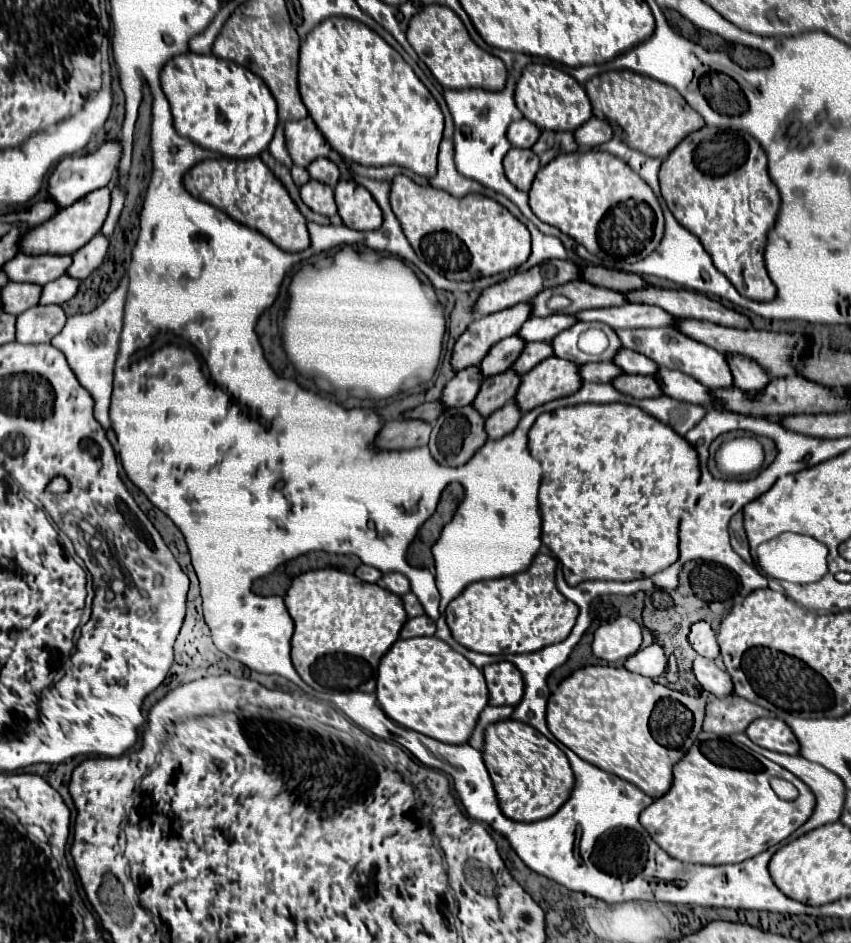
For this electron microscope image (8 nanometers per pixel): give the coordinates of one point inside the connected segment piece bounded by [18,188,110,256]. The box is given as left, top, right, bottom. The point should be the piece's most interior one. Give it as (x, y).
(69, 229)

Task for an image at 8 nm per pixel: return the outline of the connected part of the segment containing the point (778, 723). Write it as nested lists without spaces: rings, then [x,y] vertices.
[[[760,718],[746,728],[746,736],[768,750],[782,754],[798,754],[800,746],[788,724],[780,718]]]

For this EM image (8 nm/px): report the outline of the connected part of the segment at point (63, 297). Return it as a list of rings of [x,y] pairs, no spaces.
[[[64,274],[56,282],[48,282],[48,286],[42,288],[42,296],[40,296],[38,304],[44,304],[44,306],[64,304],[76,294],[76,290],[78,290],[78,282]]]

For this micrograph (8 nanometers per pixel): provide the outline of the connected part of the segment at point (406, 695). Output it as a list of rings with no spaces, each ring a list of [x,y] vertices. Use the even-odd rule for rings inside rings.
[[[436,636],[396,640],[394,646],[384,654],[380,662],[376,696],[378,696],[380,708],[386,712],[390,720],[398,722],[404,728],[410,728],[414,732],[432,736],[448,744],[468,742],[480,712],[488,704],[488,688],[486,688],[484,674],[476,666],[472,666],[462,654],[452,650],[446,642],[442,642]]]

